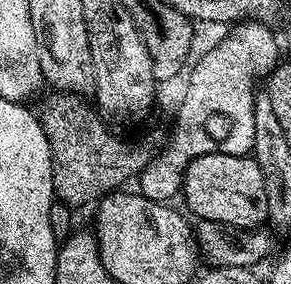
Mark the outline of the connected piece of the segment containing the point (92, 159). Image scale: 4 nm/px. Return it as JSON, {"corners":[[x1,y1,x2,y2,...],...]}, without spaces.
{"corners":[[60,92,50,95,39,109,39,117,49,151,53,154,51,172,56,201,66,202,70,208,78,208,88,202,96,203,102,196,124,187,126,184,121,181,121,154,117,154,117,146,109,142,114,131,105,127,106,119,94,109,90,99,79,94]]}

